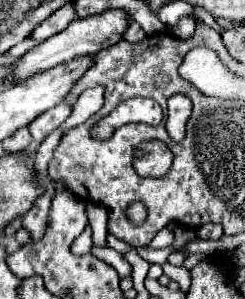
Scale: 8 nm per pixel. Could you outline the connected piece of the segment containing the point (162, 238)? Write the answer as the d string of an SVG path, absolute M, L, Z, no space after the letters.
M163 228L163 230L159 230L157 234L155 234L155 238L149 242L149 246L151 248L167 248L167 246L171 246L175 242L175 234L169 230L169 228Z

